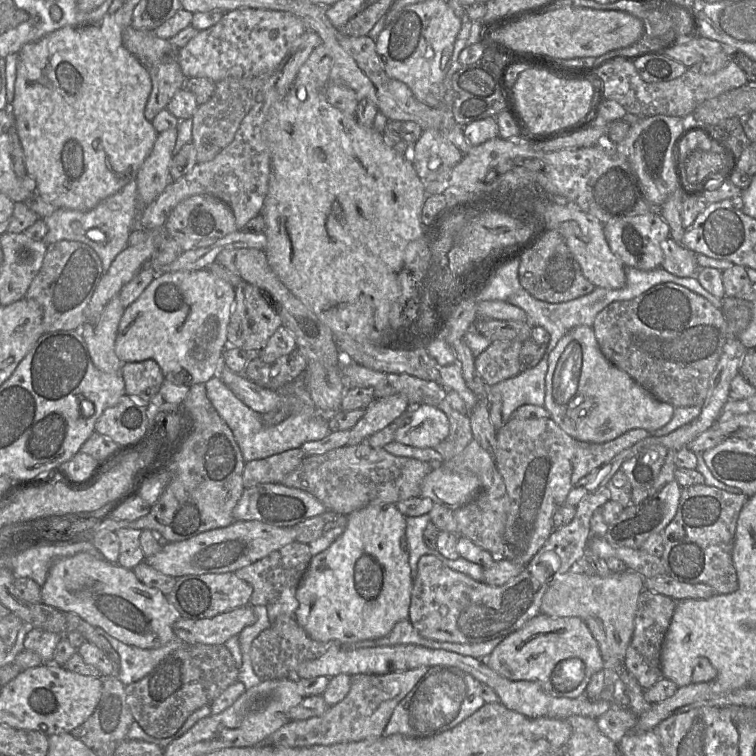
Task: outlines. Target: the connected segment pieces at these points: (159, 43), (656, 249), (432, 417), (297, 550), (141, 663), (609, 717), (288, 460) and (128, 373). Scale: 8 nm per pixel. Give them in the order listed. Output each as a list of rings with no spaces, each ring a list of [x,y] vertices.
[[[132,26],[127,27],[122,32],[122,42],[124,47],[139,60],[150,75],[152,90],[144,115],[151,122],[161,110],[166,109],[175,93],[184,88],[187,78],[179,64],[179,49],[170,44],[168,40],[157,37],[152,31],[139,30]]]
[[[659,211],[644,215],[629,216],[603,225],[605,238],[612,252],[623,262],[639,270],[649,271],[661,266],[663,262],[662,242],[670,237],[670,229]]]
[[[428,404],[413,406],[394,421],[394,440],[409,446],[434,448],[449,435],[446,414]]]
[[[294,541],[271,552],[264,558],[237,570],[235,574],[253,587],[250,599],[252,607],[268,606],[275,602],[285,589],[289,587],[296,587],[297,589],[310,564],[311,558],[312,554],[309,545]]]
[[[96,627],[96,630],[109,641],[118,653],[120,657],[118,678],[125,686],[144,678],[172,651],[190,645],[176,639],[159,648],[142,649],[117,640],[101,628]]]
[[[617,703],[597,719],[597,725],[603,735],[618,745],[625,734],[634,731],[638,716],[629,708],[620,708]]]
[[[301,448],[245,463],[243,472],[244,488],[254,487],[263,483],[281,483],[305,459]]]
[[[153,359],[123,363],[120,374],[125,383],[125,393],[146,407],[165,380],[161,368]]]

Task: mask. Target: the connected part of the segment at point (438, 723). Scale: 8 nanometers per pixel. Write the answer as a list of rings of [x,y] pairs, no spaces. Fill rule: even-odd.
[[[456,667],[428,668],[422,679],[395,707],[382,736],[401,734],[410,738],[428,738],[455,727],[484,706],[481,685]]]

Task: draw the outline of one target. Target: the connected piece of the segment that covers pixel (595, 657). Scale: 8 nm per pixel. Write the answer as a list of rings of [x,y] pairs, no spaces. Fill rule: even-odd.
[[[540,613],[520,629],[505,636],[486,658],[486,665],[510,680],[535,682],[551,696],[574,699],[585,694],[592,676],[604,669],[604,660],[585,620],[579,617],[551,617]]]

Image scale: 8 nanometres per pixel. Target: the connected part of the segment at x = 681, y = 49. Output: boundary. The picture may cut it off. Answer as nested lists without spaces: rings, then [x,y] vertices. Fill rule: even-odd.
[[[694,34],[691,40],[680,40],[668,47],[663,53],[684,64],[687,68],[701,62],[706,57],[713,56],[724,50],[724,46],[715,40],[711,40]]]

